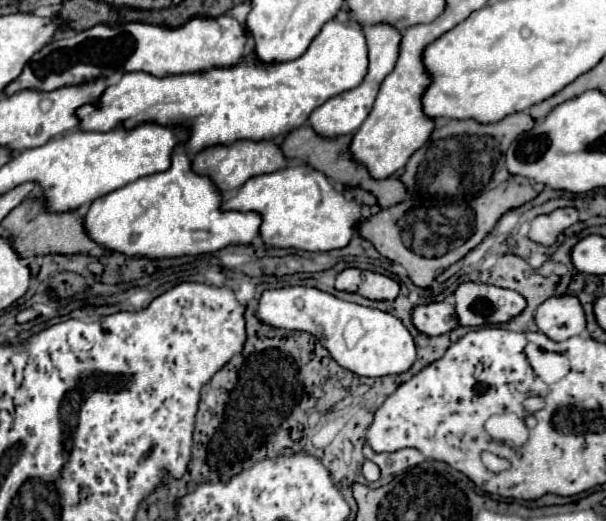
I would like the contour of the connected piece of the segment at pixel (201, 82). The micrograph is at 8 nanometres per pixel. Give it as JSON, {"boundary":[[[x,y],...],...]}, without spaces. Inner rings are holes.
{"boundary":[[[329,21],[311,47],[295,61],[263,63],[255,51],[233,67],[213,67],[199,73],[155,77],[149,73],[125,73],[117,85],[109,85],[99,105],[83,105],[77,115],[85,131],[109,131],[115,125],[135,127],[143,121],[191,127],[187,147],[197,153],[209,145],[225,145],[237,139],[275,139],[301,127],[307,117],[337,93],[357,87],[369,67],[365,35],[355,25]]]}

